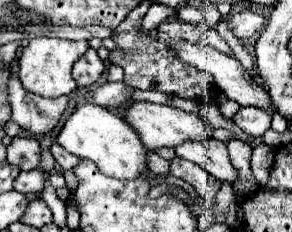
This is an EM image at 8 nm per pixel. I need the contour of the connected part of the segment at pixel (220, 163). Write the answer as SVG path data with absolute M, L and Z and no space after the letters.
M215 138L205 140L205 142L193 140L187 144L181 144L179 148L175 148L175 152L179 158L185 158L185 160L199 164L201 168L205 168L211 176L215 176L221 182L233 184L239 178L237 168L229 160L227 146Z

